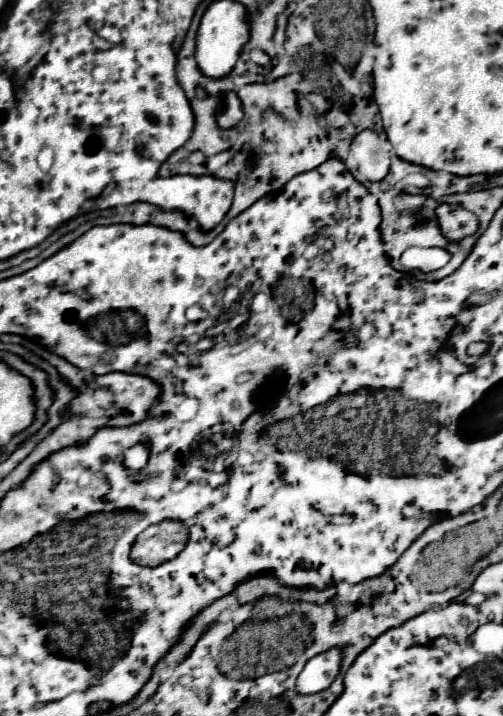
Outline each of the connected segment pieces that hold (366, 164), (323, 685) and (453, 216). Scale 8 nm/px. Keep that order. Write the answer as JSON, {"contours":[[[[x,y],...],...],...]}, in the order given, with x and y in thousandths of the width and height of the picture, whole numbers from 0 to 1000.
{"contours":[[[[738,180],[718,183],[698,200],[698,222],[734,253],[757,253],[773,239],[777,200]]],[[[662,904],[614,920],[598,943],[590,946],[590,965],[602,971],[618,971],[618,968],[634,968],[650,962],[674,943],[678,920],[682,920],[678,904]]],[[[889,284],[873,286],[865,292],[865,306],[881,331],[893,339],[913,339],[924,331],[944,328],[952,317],[948,303],[917,286],[889,286]]]]}

